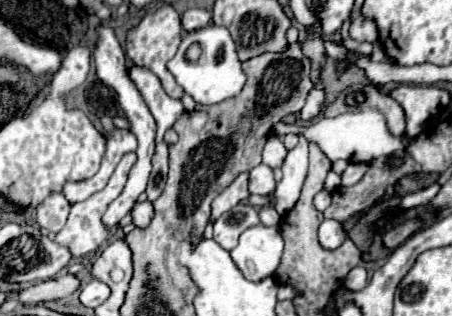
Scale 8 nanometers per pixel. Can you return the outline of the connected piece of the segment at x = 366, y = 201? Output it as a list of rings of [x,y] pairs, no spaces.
[[[398,150],[390,156],[382,156],[382,158],[376,158],[374,162],[370,162],[370,170],[364,174],[364,178],[350,186],[350,188],[336,188],[332,192],[332,204],[324,210],[324,218],[332,218],[332,220],[338,220],[338,222],[346,222],[348,218],[352,218],[354,214],[374,206],[384,194],[386,194],[386,188],[388,186],[394,186],[400,178],[404,176],[410,176],[410,174],[418,174],[420,172],[420,166],[414,162],[414,158],[406,152],[406,150]]]

